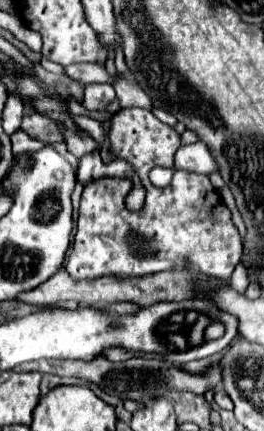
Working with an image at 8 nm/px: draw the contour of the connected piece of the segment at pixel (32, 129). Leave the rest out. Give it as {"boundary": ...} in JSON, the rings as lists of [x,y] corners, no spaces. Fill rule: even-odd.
{"boundary":[[[25,114],[23,118],[23,124],[21,124],[21,130],[25,134],[29,134],[31,138],[35,140],[41,140],[43,144],[55,144],[55,142],[61,142],[61,130],[55,122],[47,120],[45,116],[41,114]]]}

